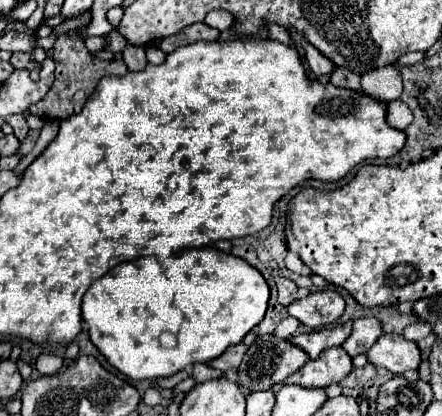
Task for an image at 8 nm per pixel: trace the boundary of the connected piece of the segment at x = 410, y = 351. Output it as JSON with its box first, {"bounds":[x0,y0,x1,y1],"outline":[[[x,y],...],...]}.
{"bounds":[365,334,421,376],"outline":[[[383,334],[383,336],[377,338],[377,342],[365,352],[365,356],[367,356],[367,360],[369,360],[371,364],[383,366],[385,370],[389,370],[389,372],[393,372],[393,374],[397,374],[397,376],[405,374],[407,370],[415,370],[415,368],[419,366],[419,362],[421,362],[421,352],[419,352],[417,344],[405,340],[405,338],[399,336],[399,334]]]}

